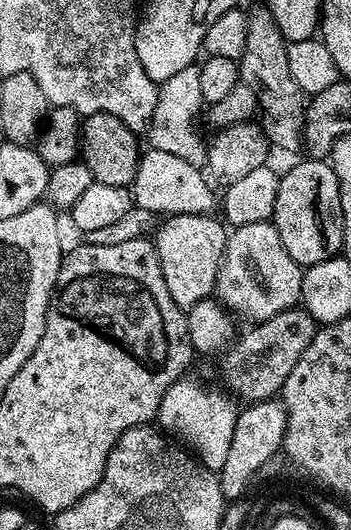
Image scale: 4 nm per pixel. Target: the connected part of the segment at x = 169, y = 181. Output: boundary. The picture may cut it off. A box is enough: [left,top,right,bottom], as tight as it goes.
[129,148,217,215]

